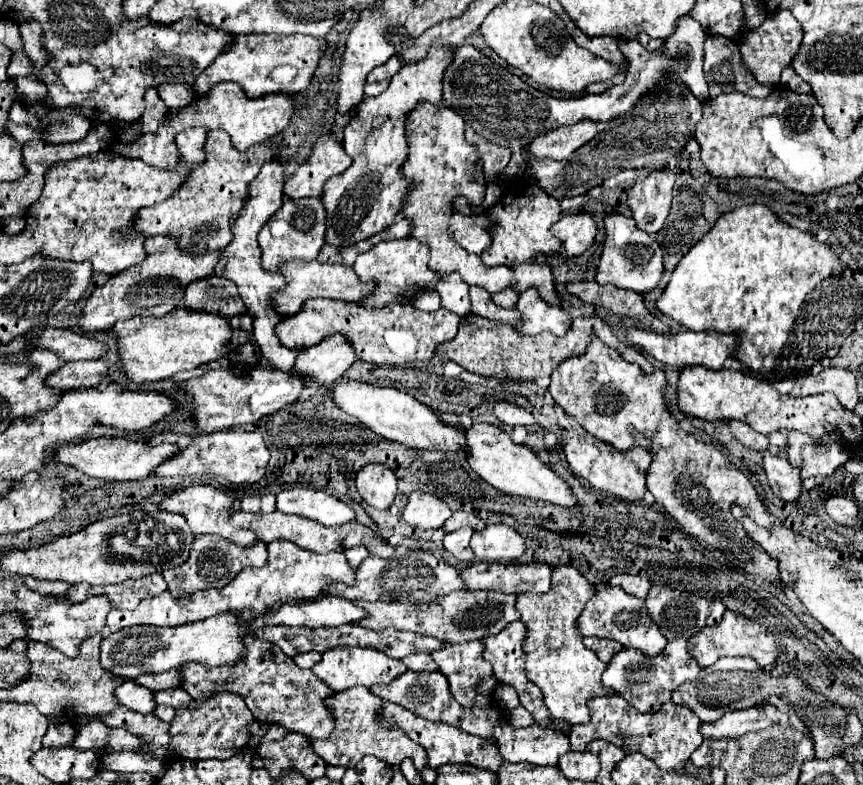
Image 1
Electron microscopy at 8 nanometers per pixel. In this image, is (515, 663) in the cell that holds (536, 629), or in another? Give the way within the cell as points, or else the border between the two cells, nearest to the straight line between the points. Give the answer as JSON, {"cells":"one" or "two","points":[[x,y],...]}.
{"cells":"two","points":[[520,620],[526,628],[525,641],[522,645],[526,656],[526,675],[537,686],[538,691],[541,691],[542,703],[545,703],[546,709]]}

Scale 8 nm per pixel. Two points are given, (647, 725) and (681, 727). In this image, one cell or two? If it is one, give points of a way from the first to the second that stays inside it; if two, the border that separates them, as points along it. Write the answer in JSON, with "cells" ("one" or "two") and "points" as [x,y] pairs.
{"cells":"one","points":[[663,720]]}

